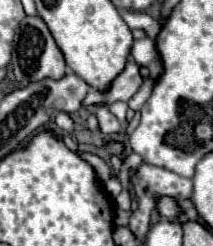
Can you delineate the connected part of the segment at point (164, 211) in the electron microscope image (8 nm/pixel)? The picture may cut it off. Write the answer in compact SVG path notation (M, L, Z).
M161 196L157 198L157 212L161 218L169 220L169 222L177 222L177 218L183 214L179 200L173 196Z

